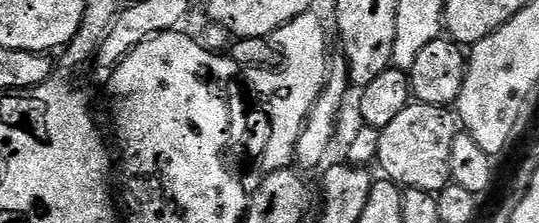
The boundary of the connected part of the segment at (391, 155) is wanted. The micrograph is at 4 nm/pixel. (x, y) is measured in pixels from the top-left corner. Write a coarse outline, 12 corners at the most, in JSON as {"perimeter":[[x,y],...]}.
{"perimeter":[[413,102],[380,129],[375,163],[401,189],[452,179],[451,107]]}

